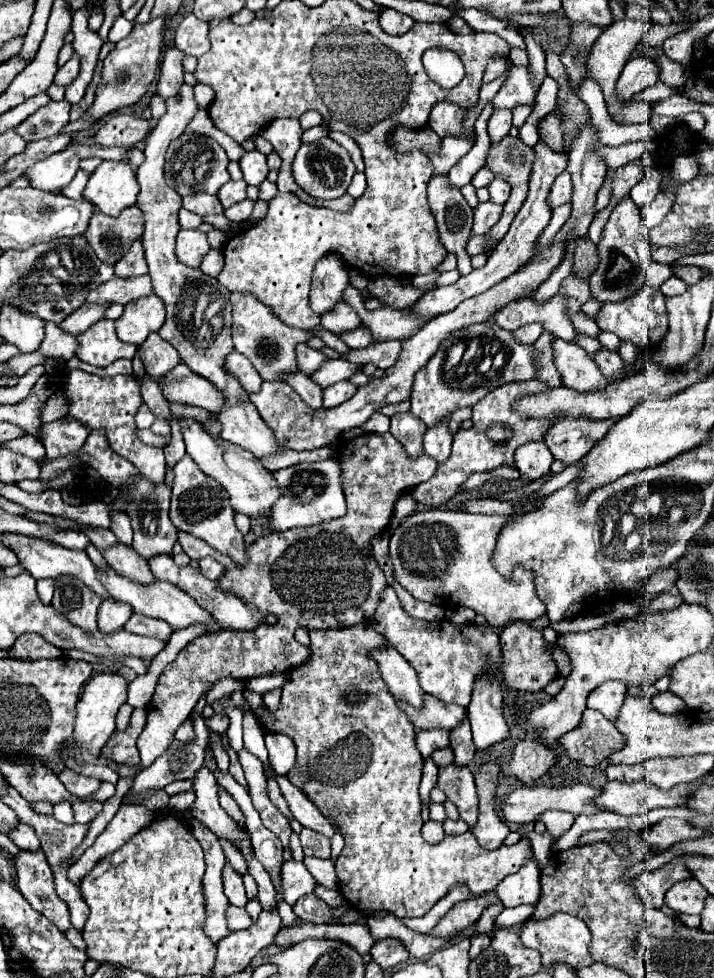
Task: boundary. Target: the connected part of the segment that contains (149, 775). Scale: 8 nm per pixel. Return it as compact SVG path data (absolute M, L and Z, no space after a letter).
M192 713L192 719L194 719L196 737L194 737L190 743L184 743L184 741L174 739L172 745L170 745L148 769L142 769L142 771L136 775L136 779L134 779L134 783L132 783L132 789L126 793L126 801L132 803L138 795L148 793L148 791L164 789L168 783L178 781L178 779L194 779L196 771L198 771L198 769L202 767L202 763L204 763L204 753L206 753L206 747L208 747L208 737L210 737L210 733L208 733L208 727L206 727L206 723L204 723L202 717L198 717L198 715Z

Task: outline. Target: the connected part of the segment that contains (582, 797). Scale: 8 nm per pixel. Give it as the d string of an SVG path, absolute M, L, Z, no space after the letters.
M570 785L570 787L516 787L506 793L502 805L500 805L500 817L504 821L512 823L530 823L536 821L536 817L548 809L560 809L568 811L572 815L592 815L600 809L592 803L592 799L600 793L600 789L594 789L590 785Z

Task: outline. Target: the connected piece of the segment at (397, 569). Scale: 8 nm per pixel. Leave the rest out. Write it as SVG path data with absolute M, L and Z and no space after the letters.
M426 509L404 517L404 521L390 537L390 561L394 569L394 581L398 581L408 593L412 593L420 601L442 605L444 609L470 607L476 613L484 615L490 627L504 627L510 621L534 621L546 615L546 605L536 593L534 573L530 569L518 565L514 567L510 577L504 577L492 565L500 529L504 529L508 521L508 515L472 515L466 511L448 509Z

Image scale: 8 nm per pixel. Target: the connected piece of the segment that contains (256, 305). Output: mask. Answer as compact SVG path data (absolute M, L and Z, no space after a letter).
M232 293L232 339L236 351L240 351L248 361L254 365L254 369L260 373L266 381L284 381L280 373L292 373L296 369L296 345L306 342L310 337L302 329L292 329L284 325L280 319L276 319L264 303L260 303L256 297L248 293Z

